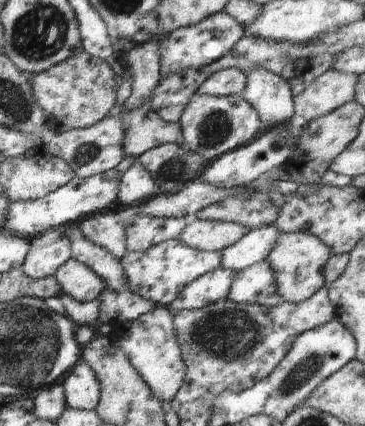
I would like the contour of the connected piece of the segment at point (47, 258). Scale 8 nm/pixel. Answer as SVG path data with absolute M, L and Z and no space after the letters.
M62 235L51 244L31 246L20 268L34 279L53 277L57 269L71 257L70 240Z

